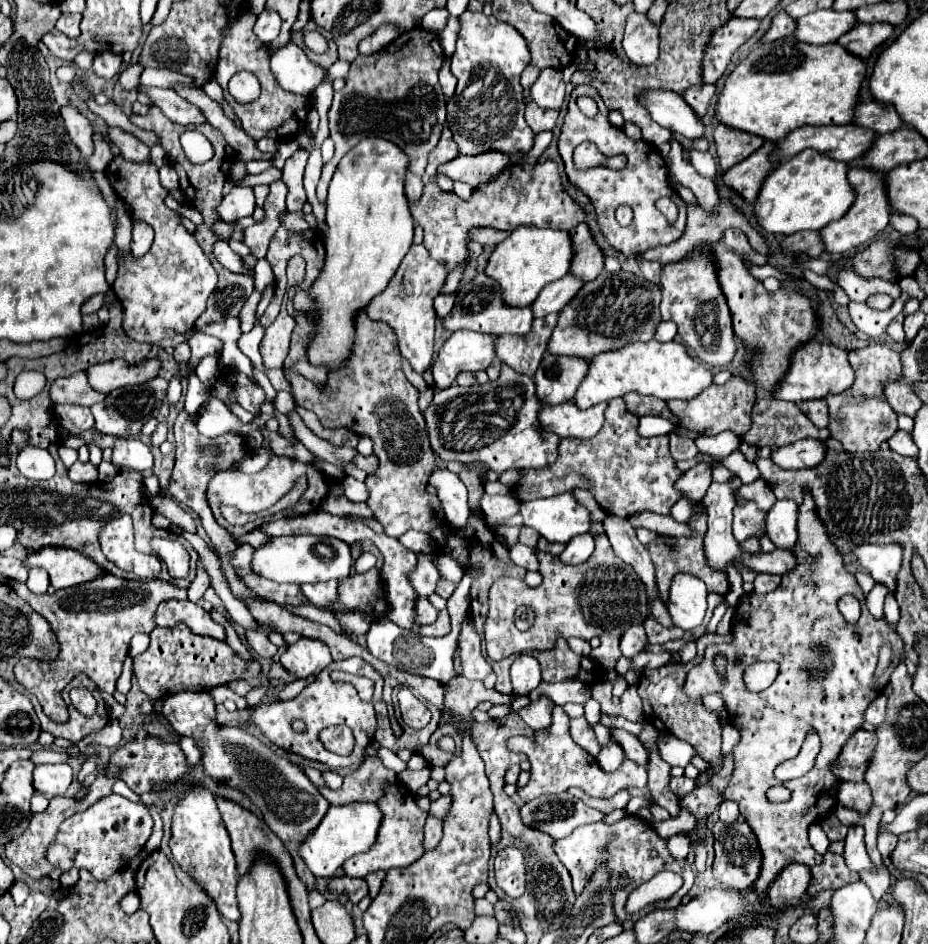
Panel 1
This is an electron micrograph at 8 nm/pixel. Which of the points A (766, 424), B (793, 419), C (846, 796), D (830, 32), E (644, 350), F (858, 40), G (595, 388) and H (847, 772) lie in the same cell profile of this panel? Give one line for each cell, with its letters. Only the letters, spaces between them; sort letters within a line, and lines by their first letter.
A B
C
D
E G
F
H

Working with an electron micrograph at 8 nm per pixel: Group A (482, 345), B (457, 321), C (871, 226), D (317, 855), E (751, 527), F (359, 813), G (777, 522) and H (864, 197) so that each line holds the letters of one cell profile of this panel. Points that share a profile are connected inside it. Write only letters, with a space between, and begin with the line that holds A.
A
B
C H
D F
E
G

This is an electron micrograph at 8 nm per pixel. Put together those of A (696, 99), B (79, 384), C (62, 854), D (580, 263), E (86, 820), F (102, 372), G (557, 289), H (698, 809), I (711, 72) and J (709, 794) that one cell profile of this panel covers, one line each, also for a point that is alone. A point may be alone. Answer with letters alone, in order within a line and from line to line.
A
B
C E
D
F
G
H J
I

